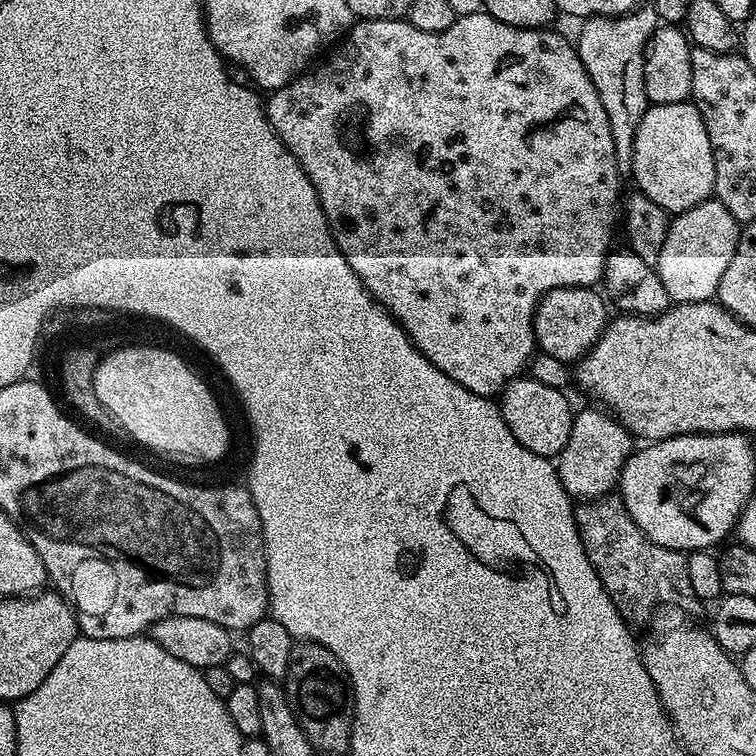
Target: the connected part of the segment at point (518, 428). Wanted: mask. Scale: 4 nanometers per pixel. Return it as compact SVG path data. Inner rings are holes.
M517 378L499 393L498 407L506 426L510 426L510 434L514 434L514 438L518 438L526 450L534 450L534 454L539 456L555 458L570 438L574 419L574 408L568 405L564 395L561 389L554 386L542 386L542 382L531 378Z

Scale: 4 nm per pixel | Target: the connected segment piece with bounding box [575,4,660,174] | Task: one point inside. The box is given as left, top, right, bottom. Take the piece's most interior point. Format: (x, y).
(612, 48)

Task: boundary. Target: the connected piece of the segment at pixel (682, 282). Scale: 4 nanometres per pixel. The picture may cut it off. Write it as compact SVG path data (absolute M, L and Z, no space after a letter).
M715 198L703 200L698 206L679 213L669 223L666 242L662 242L662 254L658 254L658 262L654 265L660 275L662 286L666 286L669 301L677 304L693 304L703 300L712 300L716 296L718 286L722 282L722 274L726 274L726 266L730 266L730 258L734 258L736 243L740 237L741 225Z

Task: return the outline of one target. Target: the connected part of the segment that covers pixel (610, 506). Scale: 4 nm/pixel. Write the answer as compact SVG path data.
M609 494L598 496L595 500L580 500L575 505L574 511L580 541L586 550L586 558L590 558L590 562L596 567L598 578L610 594L618 614L622 614L622 618L630 626L646 623L651 618L652 611L663 600L669 600L672 604L681 604L684 608L694 604L696 595L690 586L687 555L670 550L666 546L658 546L658 542L650 542L650 538L646 538L646 534L637 526L634 518L630 518L619 495Z

